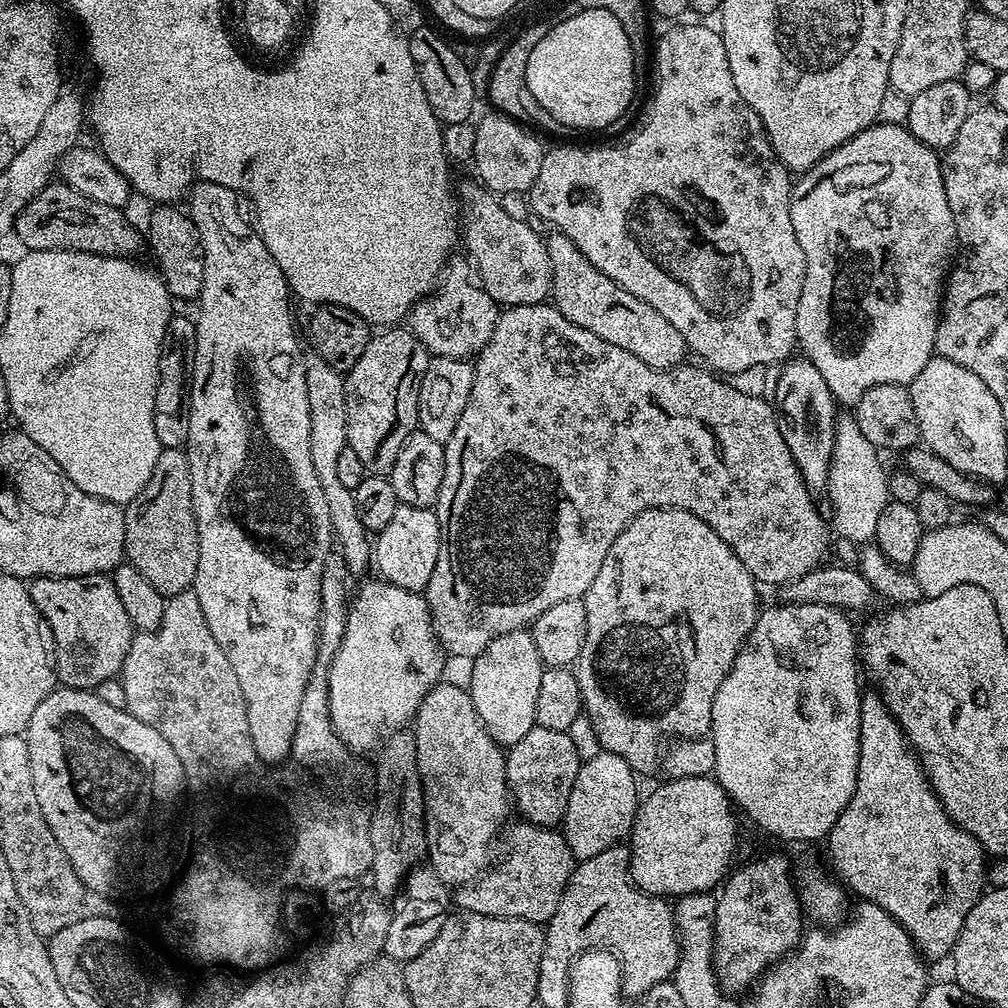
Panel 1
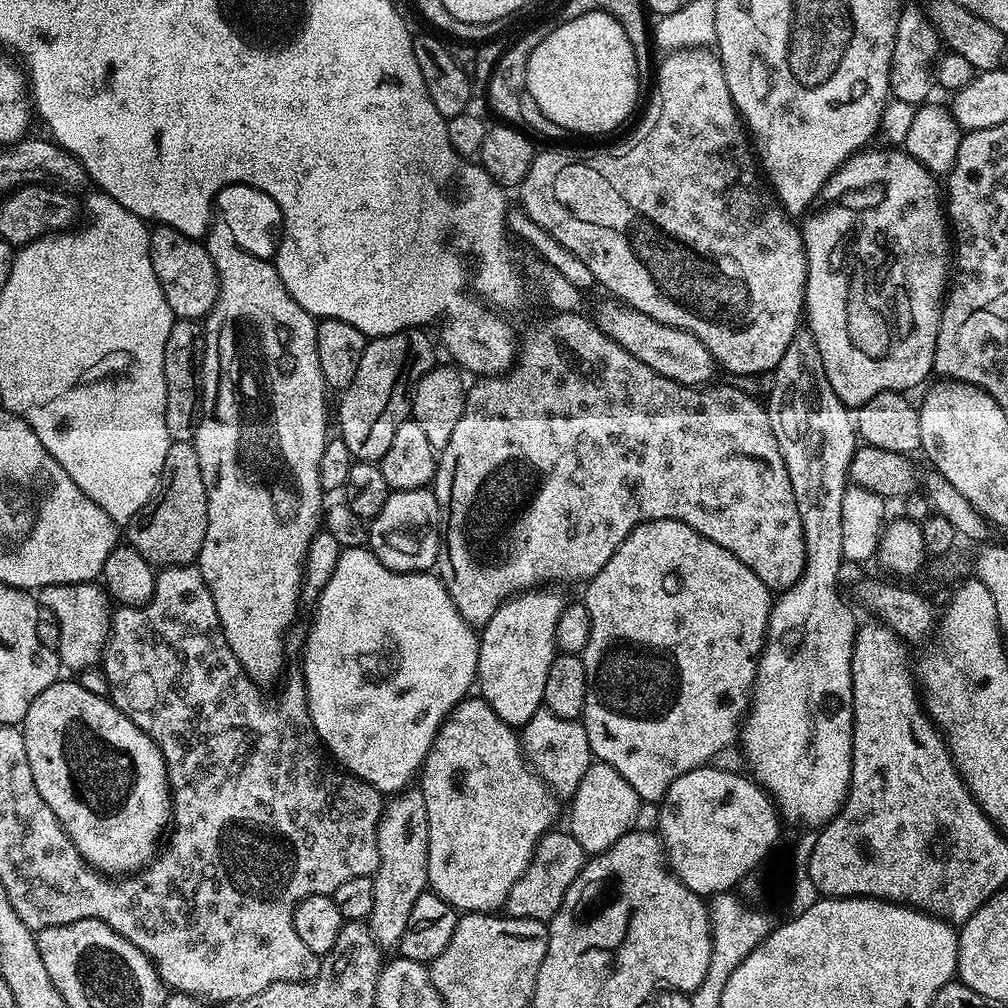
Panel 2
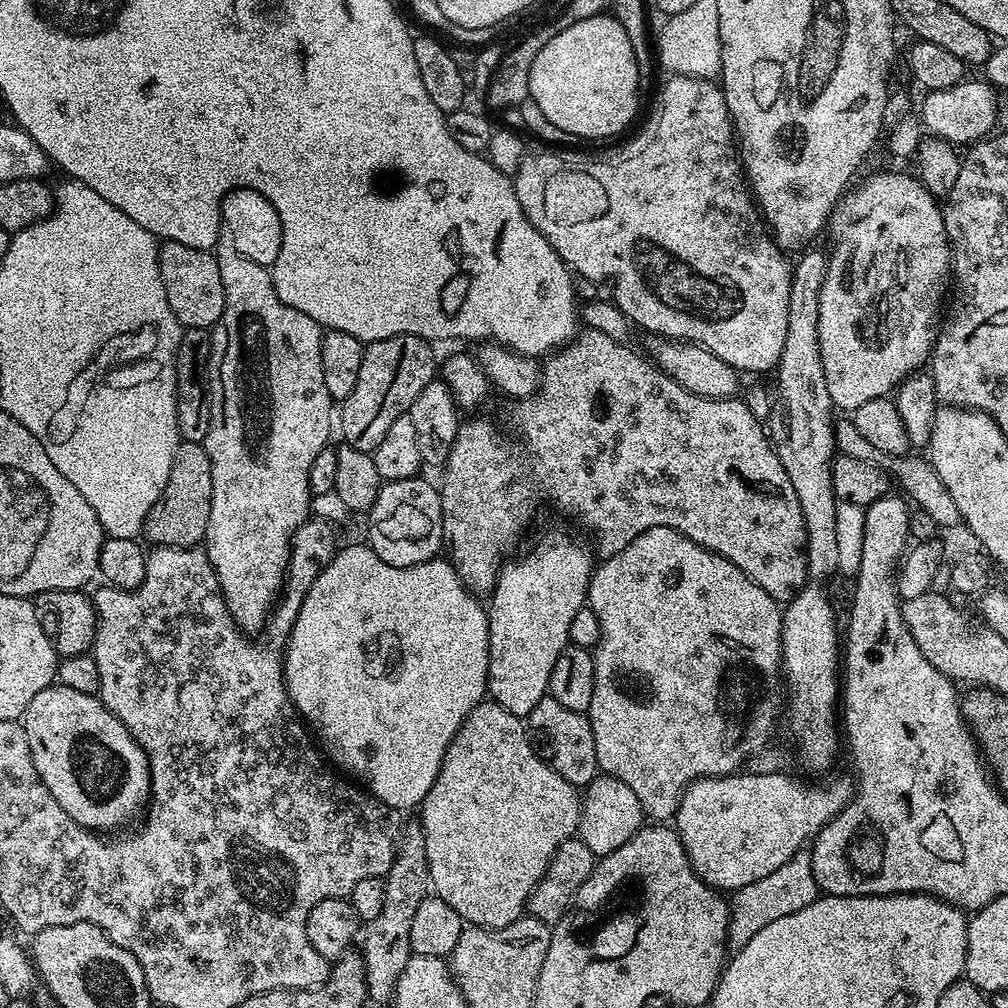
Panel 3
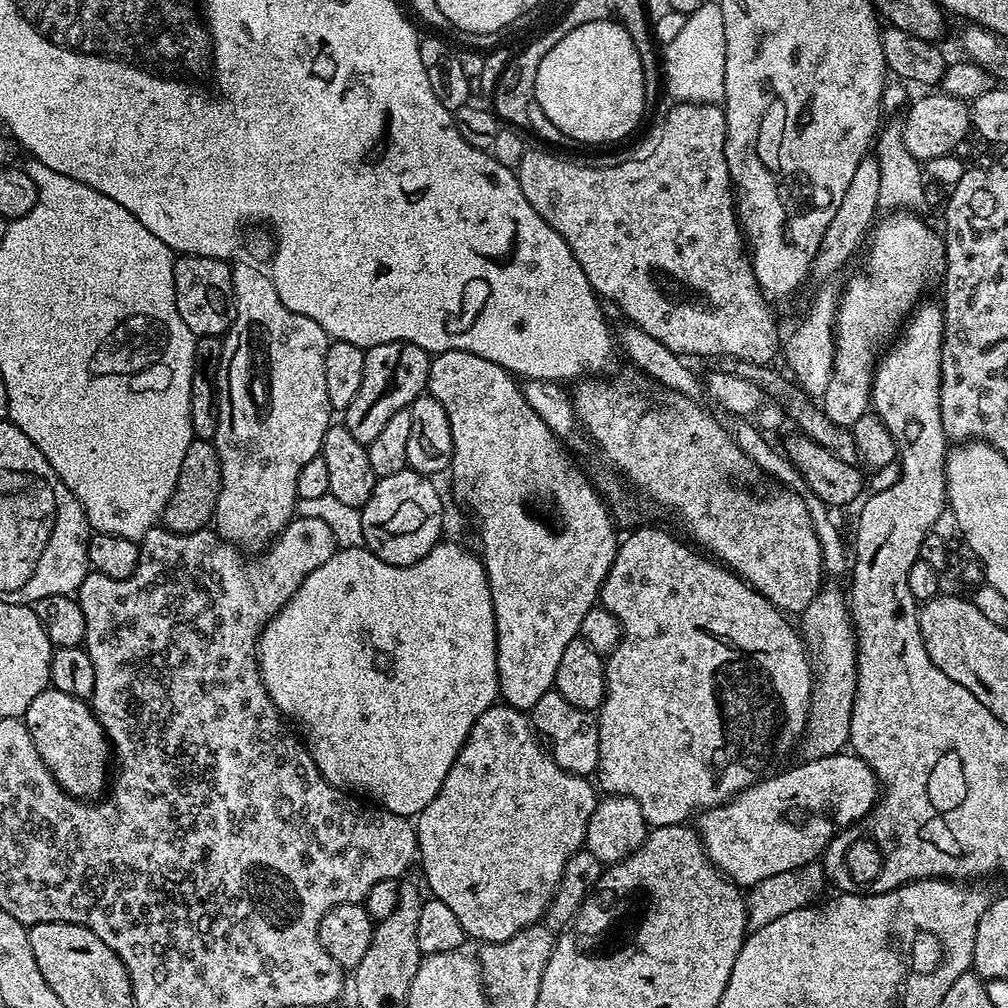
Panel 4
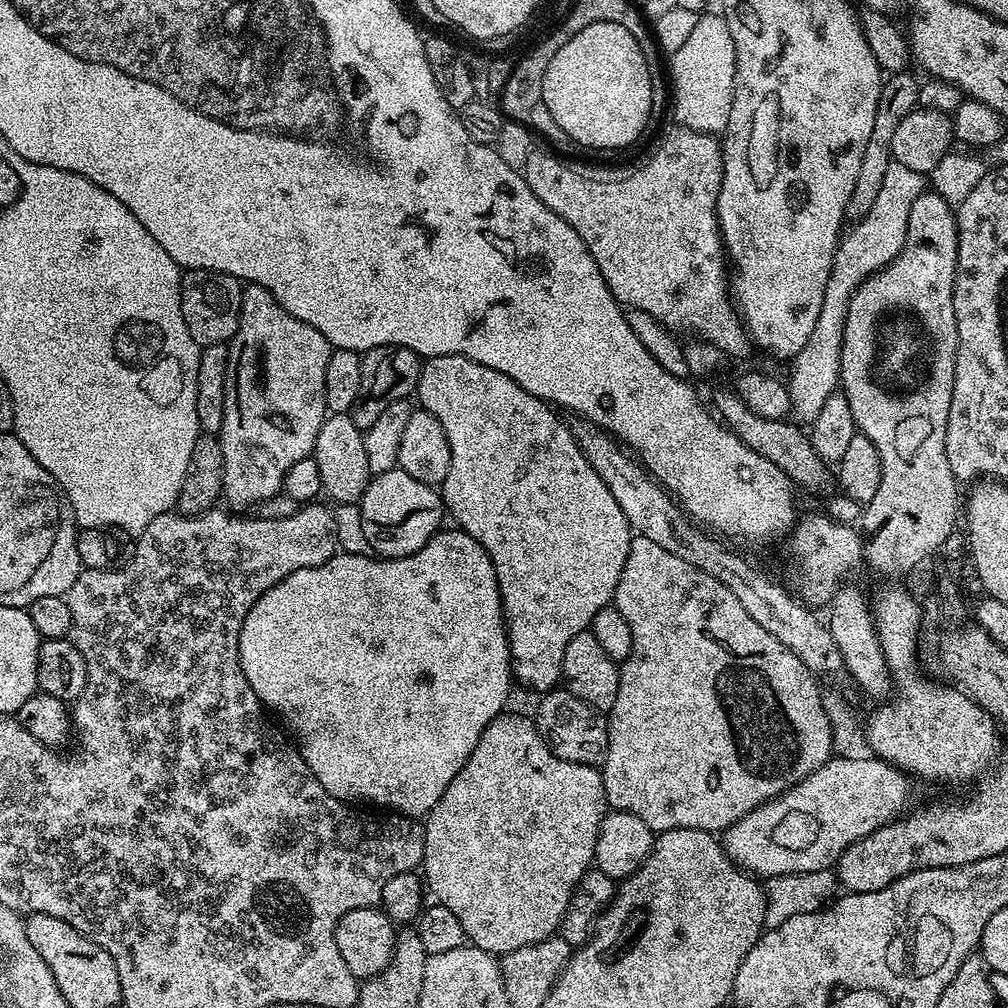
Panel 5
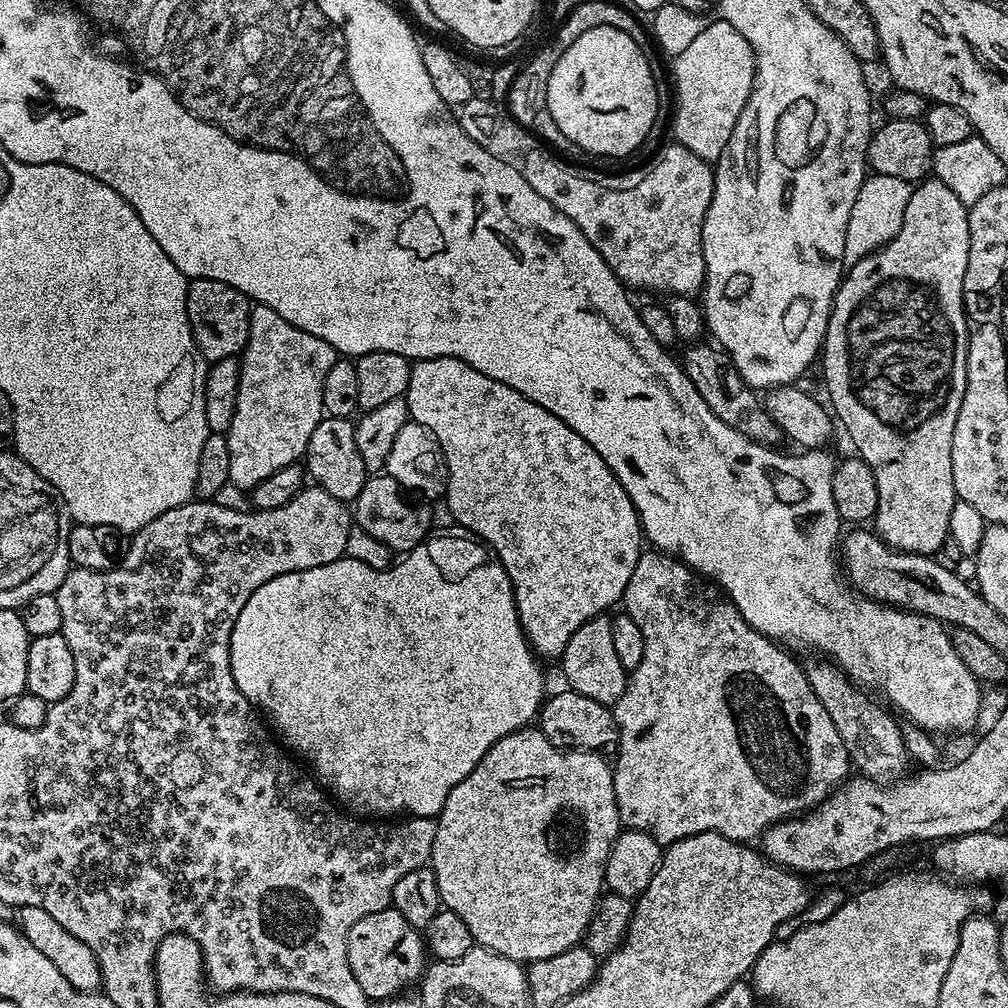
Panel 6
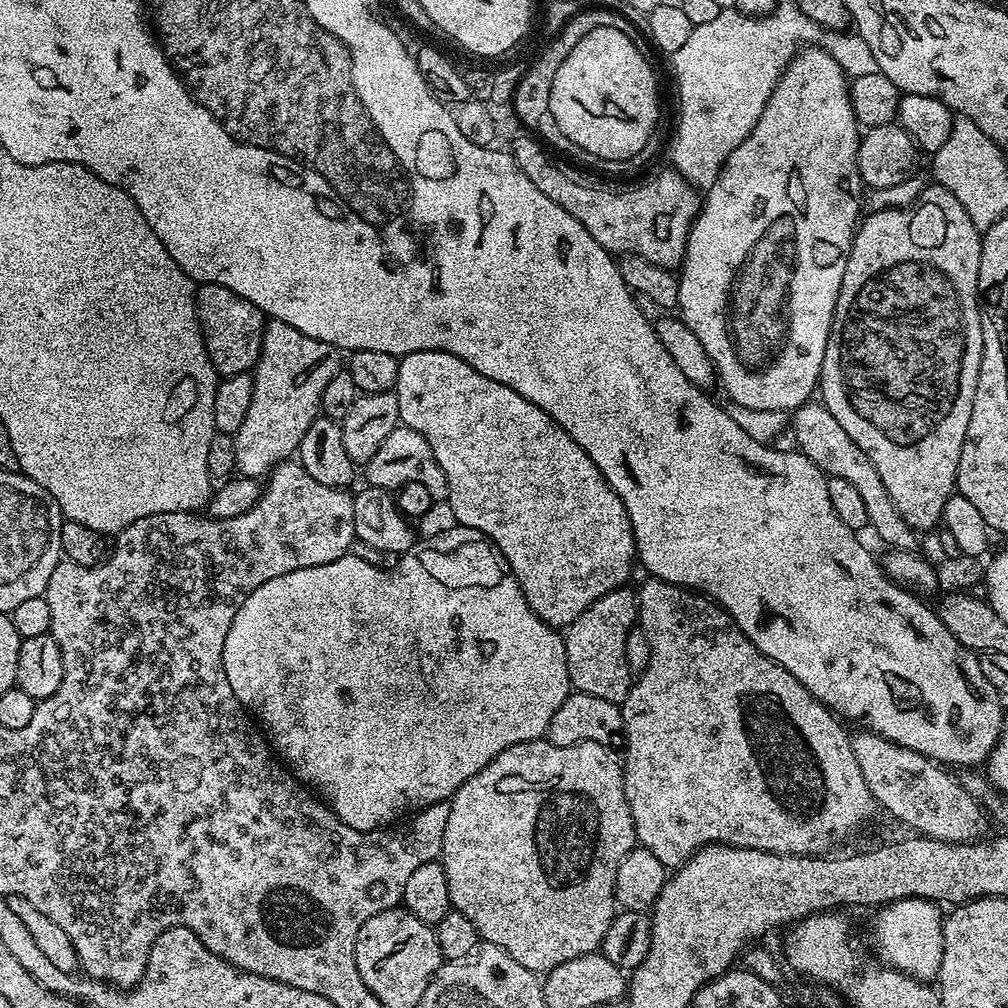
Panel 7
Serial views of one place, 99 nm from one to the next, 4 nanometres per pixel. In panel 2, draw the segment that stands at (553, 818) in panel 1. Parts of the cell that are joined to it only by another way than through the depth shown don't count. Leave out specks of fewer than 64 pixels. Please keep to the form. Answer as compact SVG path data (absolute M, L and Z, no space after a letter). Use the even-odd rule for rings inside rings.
M547 710L536 712L534 718L523 725L522 751L528 767L560 798L570 798L575 794L578 782L582 782L582 774L586 774L594 762L583 723L580 720L558 718Z

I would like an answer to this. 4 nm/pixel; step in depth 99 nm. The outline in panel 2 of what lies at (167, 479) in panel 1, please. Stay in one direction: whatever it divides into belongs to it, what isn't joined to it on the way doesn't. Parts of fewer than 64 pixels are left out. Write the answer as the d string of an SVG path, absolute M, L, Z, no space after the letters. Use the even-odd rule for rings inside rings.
M174 442L166 450L166 462L162 462L162 474L160 475L160 486L152 495L152 500L134 519L126 525L127 543L146 558L157 569L182 568L192 566L199 561L202 542L206 538L206 488L202 486L202 470L198 470L198 454L196 445L192 442Z

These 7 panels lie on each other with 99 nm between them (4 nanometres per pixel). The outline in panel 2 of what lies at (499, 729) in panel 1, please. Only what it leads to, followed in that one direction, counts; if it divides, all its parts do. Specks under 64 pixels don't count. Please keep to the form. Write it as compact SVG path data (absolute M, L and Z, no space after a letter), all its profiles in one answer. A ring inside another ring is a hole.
M543 592L525 593L523 596L513 598L504 602L498 611L488 619L488 623L483 625L482 631L479 633L480 649L478 650L478 666L476 667L476 684L478 685L479 695L488 703L490 710L494 710L494 714L498 714L498 718L502 718L502 722L513 726L523 726L530 722L530 718L534 718L534 714L541 711L544 702L544 691L546 690L546 674L550 674L550 666L552 661L558 655L556 647L556 623L562 611L562 603L556 596L546 596Z

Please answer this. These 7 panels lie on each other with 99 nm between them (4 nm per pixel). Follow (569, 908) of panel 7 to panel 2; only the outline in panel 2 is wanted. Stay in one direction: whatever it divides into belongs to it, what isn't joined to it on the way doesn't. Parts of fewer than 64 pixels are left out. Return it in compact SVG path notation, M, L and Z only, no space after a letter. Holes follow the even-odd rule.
M465 698L461 700L460 703L457 704L456 707L448 713L448 717L446 717L445 720L440 723L440 728L438 731L436 731L436 737L434 738L434 742L432 743L432 749L430 749L426 754L426 758L424 759L422 765L422 771L419 773L418 787L420 789L420 793L422 794L422 798L426 798L426 814L428 815L428 882L431 891L435 892L437 896L441 896L441 898L445 900L446 903L451 904L453 908L459 910L461 913L487 912L489 914L492 914L497 910L503 909L505 905L507 905L508 895L510 894L510 890L514 886L514 882L518 882L518 878L522 878L522 874L524 873L524 871L526 871L526 869L528 869L528 864L530 863L530 861L532 861L532 851L536 849L536 841L539 840L545 832L549 831L549 829L553 827L552 819L554 819L556 816L556 803L558 803L558 800L557 797L553 795L553 793L549 790L544 781L541 780L540 777L537 776L536 773L528 767L522 751L521 741L518 739L517 733L516 736L514 733L512 733L515 732L513 725L502 722L502 718L498 718L498 714L494 714L494 710L490 710L490 706L484 699L472 699L473 698Z

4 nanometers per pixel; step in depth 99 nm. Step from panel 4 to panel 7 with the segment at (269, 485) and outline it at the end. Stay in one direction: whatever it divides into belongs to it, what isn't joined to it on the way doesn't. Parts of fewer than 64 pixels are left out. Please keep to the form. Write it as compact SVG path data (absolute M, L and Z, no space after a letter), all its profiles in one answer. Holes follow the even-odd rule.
M269 319L265 323L262 350L252 372L254 398L250 398L250 410L234 434L234 458L239 475L264 478L277 464L285 463L299 453L302 438L306 438L306 430L310 430L312 423L321 415L320 396L326 384L341 368L341 349L330 346L330 342L318 342L318 338L310 338L302 334L302 330L294 330L294 326L286 326L286 322L281 320Z

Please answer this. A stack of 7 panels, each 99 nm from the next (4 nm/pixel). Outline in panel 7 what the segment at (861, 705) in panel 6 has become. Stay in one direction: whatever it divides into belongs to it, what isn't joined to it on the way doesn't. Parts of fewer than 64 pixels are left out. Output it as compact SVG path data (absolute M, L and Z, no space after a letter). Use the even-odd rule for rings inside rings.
M863 730L852 736L852 749L877 805L898 823L912 828L908 830L951 844L970 844L985 835L984 809L959 785L955 775L935 760Z

